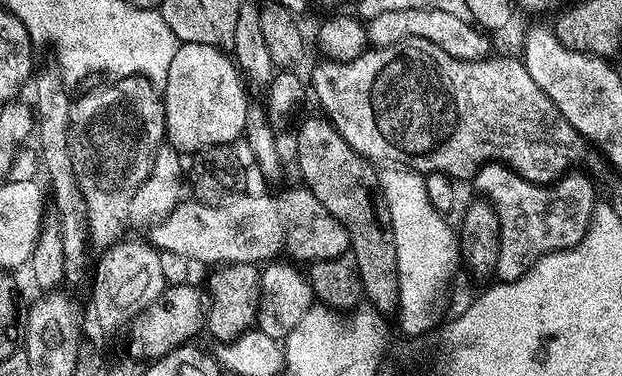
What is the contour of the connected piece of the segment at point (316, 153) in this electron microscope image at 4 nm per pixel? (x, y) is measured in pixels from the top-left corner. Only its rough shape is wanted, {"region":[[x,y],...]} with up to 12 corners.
{"region":[[326,116],[295,133],[302,184],[347,229],[364,298],[399,304],[380,174]]}

